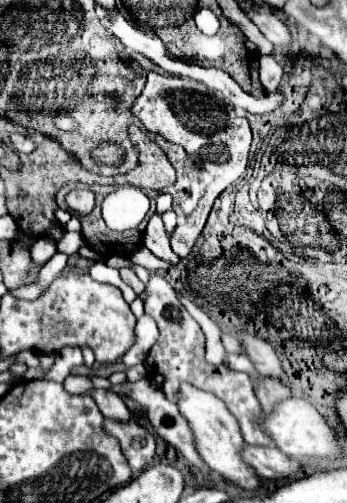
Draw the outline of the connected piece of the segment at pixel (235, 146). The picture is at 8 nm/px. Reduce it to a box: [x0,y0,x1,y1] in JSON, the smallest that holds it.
[133,71,251,257]

